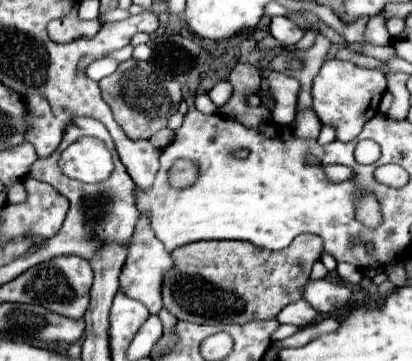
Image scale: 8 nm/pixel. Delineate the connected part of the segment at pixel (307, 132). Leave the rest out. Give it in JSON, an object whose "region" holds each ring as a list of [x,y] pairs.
{"region":[[[299,111],[295,121],[293,121],[293,131],[299,137],[317,137],[321,131],[321,121],[317,119],[317,115],[313,111]]]}

